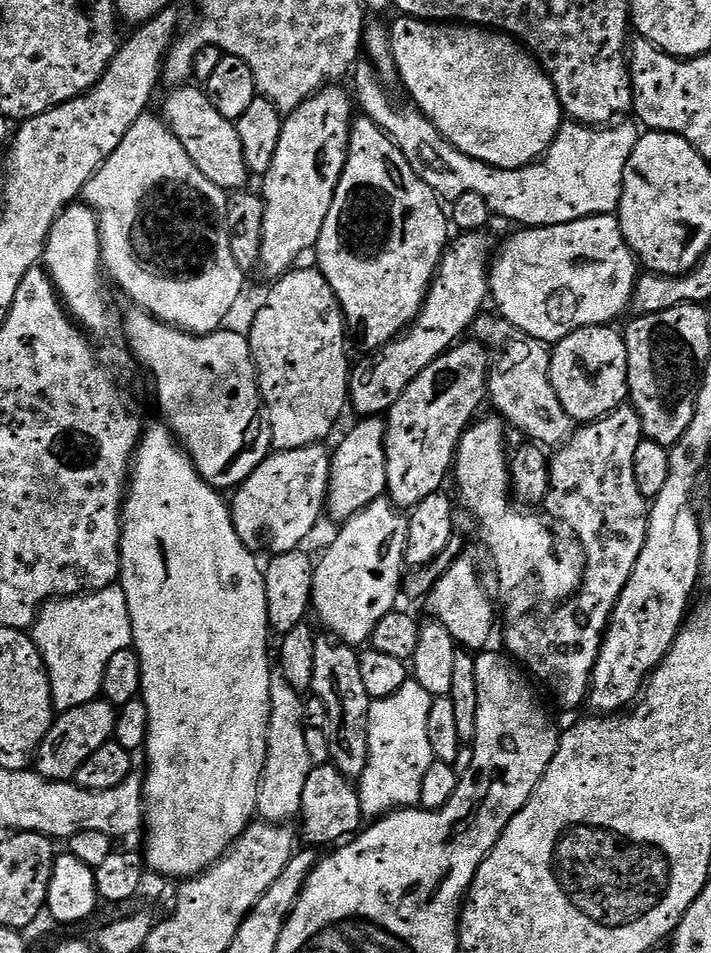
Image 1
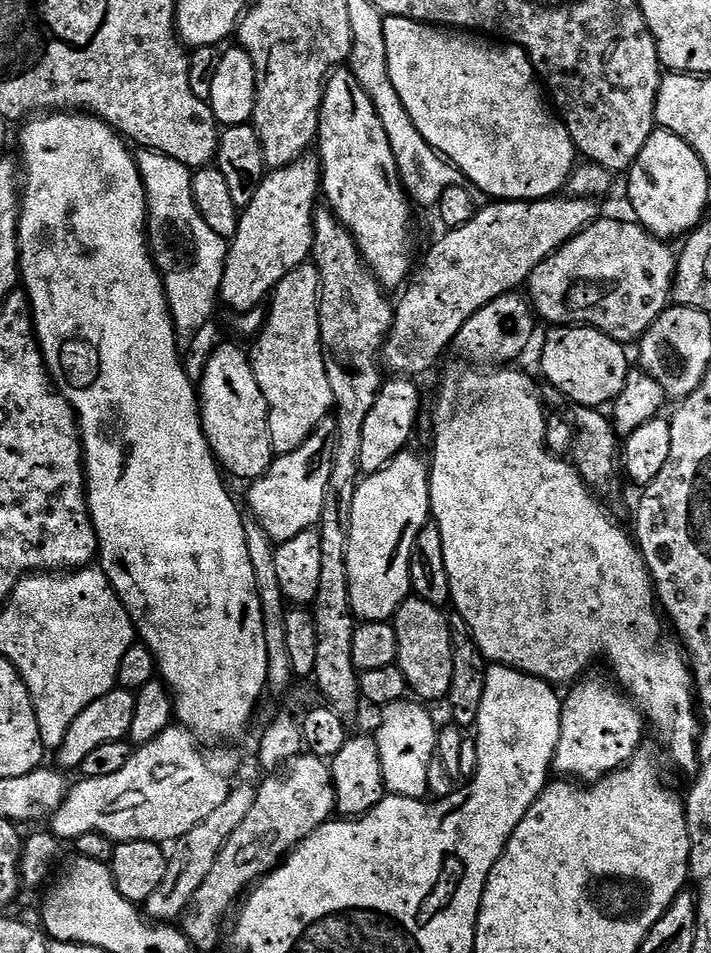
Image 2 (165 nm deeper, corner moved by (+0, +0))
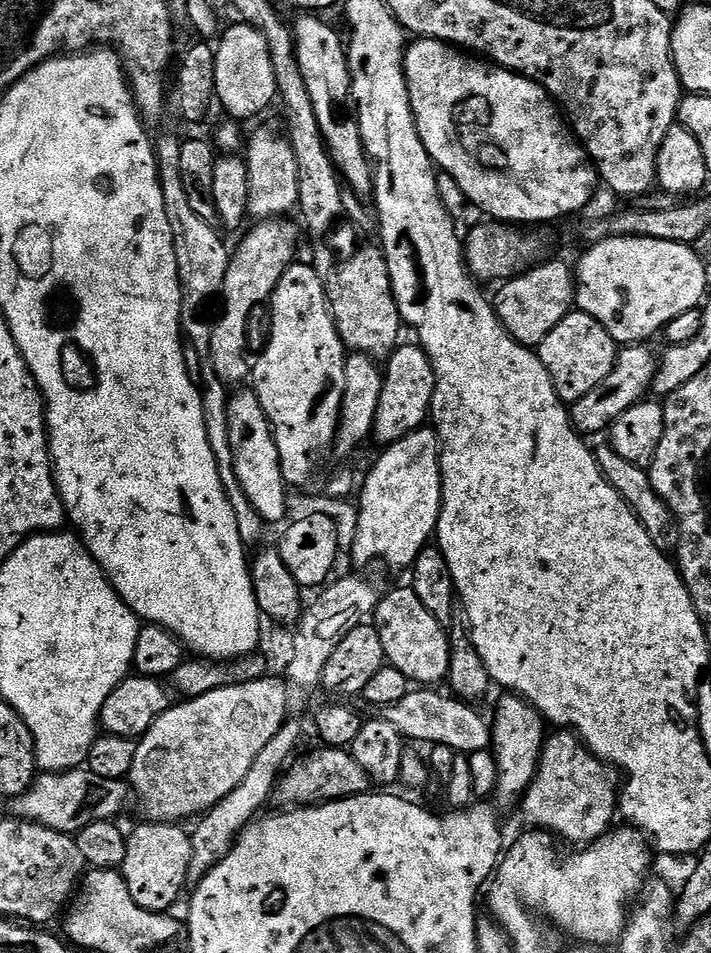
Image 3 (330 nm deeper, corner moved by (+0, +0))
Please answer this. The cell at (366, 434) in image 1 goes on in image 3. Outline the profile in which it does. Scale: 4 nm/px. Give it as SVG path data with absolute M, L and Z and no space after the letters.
M401 343L388 357L386 367L383 369L384 385L382 398L378 398L378 414L374 429L374 440L377 440L380 446L398 442L406 438L406 434L425 427L432 411L432 399L436 389L432 360L424 353L423 348L412 344Z

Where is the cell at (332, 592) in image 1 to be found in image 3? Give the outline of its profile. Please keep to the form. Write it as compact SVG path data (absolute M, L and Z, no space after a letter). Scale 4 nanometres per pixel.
M425 426L381 452L360 492L352 556L360 564L381 560L392 568L408 570L420 551L429 547L440 517L440 439Z

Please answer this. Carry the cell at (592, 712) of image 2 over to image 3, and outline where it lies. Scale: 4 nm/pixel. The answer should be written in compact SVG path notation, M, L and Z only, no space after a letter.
M556 730L545 739L544 748L540 751L540 764L536 767L536 777L532 780L532 785L525 790L522 797L522 803L524 803L524 816L529 820L531 827L536 830L547 830L552 833L553 837L559 838L560 836L564 840L569 840L572 846L587 846L592 843L593 840L597 840L605 832L609 831L613 827L614 821L618 816L618 776L615 771L609 765L605 764L603 760L599 760L591 750L581 742L580 737L571 730Z

